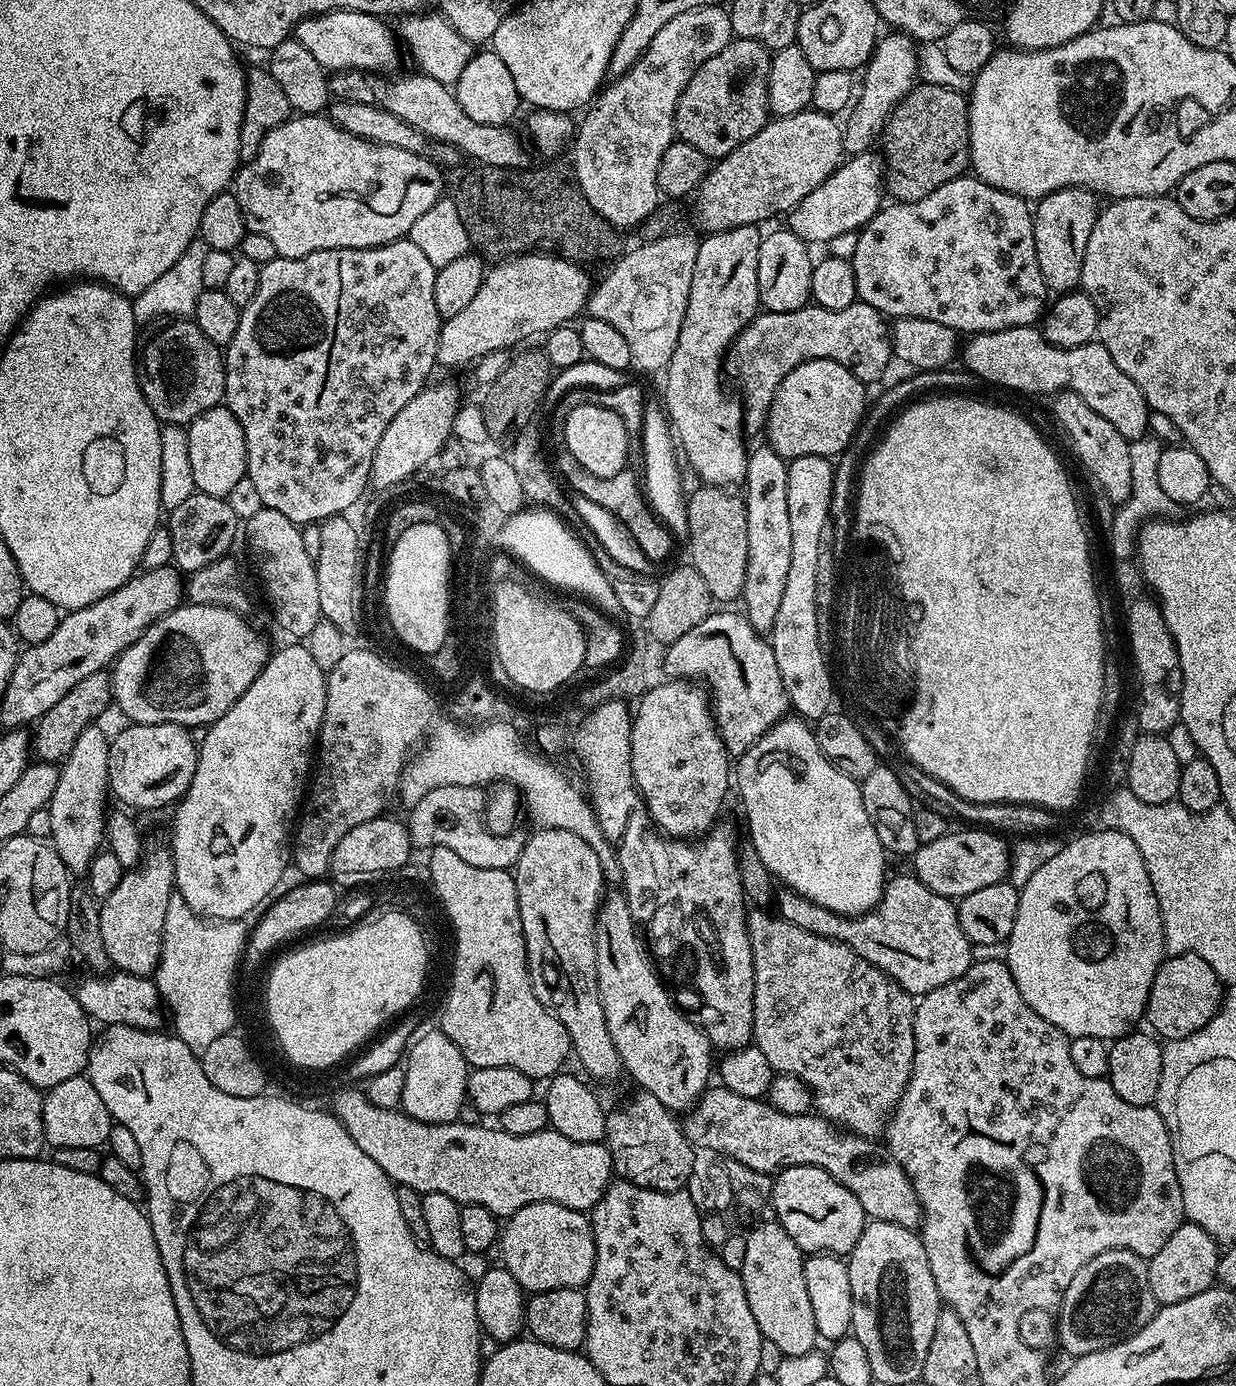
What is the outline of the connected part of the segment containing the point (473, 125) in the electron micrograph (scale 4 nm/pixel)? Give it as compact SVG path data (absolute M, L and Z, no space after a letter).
M345 70L343 72L337 72L335 75L331 77L330 80L330 92L336 100L349 100L349 102L366 102L367 104L373 104L374 106L378 106L382 110L390 110L390 114L398 114L398 118L402 118L402 122L406 122L410 126L414 126L418 129L426 138L429 138L434 142L441 142L444 144L453 144L457 150L457 152L463 154L465 157L468 156L475 162L477 165L483 166L489 164L490 166L502 166L503 168L527 168L529 167L530 160L528 160L528 152L529 149L526 147L525 141L522 139L520 141L520 136L518 133L512 129L512 126L505 126L503 124L483 124L482 122L474 122L474 118L470 118L466 114L466 110L462 110L462 106L458 106L458 102L456 101L455 91L449 85L443 84L442 82L438 82L434 78L430 78L429 76L423 74L415 74L416 76L396 76L397 74L377 74L375 72L353 72L351 70Z

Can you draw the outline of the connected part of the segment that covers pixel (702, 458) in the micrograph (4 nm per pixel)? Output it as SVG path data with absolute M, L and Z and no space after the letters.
M747 224L705 235L700 240L690 298L686 302L686 318L682 318L682 330L678 330L678 346L674 346L674 354L666 369L668 381L664 384L662 405L678 441L679 451L684 460L688 459L689 466L704 479L701 481L705 485L717 488L736 486L743 481L750 451L749 445L744 445L744 405L733 393L732 397L724 389L722 361L738 333L762 308L758 294L758 250L762 239L760 231L757 225Z

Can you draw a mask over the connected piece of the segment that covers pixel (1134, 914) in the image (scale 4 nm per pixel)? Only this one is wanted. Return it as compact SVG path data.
M1104 828L1100 832L1088 832L1077 840L1065 843L1037 872L1030 877L1030 882L1020 889L1018 898L1018 918L1014 918L1014 930L1010 930L1010 938L1007 940L1008 954L1006 963L1014 982L1018 986L1018 994L1026 998L1026 1006L1034 1010L1046 1022L1058 1026L1069 1038L1081 1036L1082 1038L1098 1038L1105 1042L1111 1042L1126 1036L1137 1027L1136 1024L1145 1019L1148 1006L1150 986L1154 982L1154 974L1160 963L1166 959L1164 950L1164 923L1158 906L1158 898L1154 894L1154 886L1150 882L1150 874L1146 870L1146 862L1142 862L1142 854L1138 854L1138 846L1134 846L1134 838L1130 838L1124 832L1116 832L1113 828Z

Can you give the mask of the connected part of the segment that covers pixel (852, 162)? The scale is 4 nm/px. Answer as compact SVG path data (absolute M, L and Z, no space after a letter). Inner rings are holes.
M869 150L857 156L848 156L831 176L802 198L798 207L787 213L787 227L797 238L812 246L824 246L839 235L859 233L865 224L874 219L886 200L886 164L874 153Z

